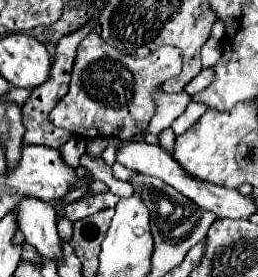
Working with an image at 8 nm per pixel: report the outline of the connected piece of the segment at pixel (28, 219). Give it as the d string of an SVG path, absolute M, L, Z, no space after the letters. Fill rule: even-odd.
M23 199L17 205L19 229L25 241L49 259L61 257L61 239L57 235L57 217L53 205L39 199Z

